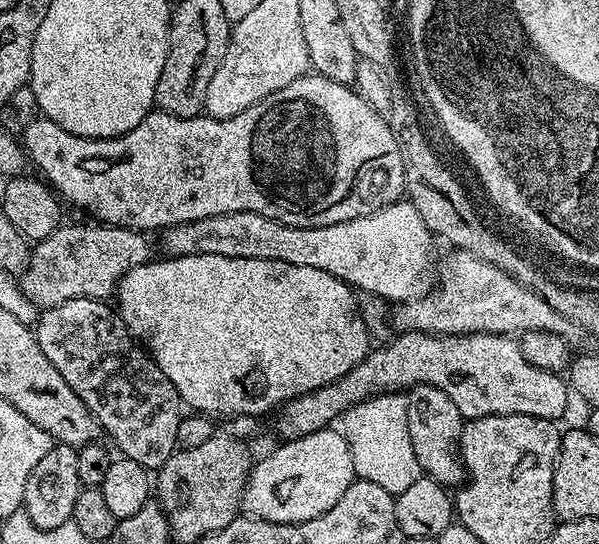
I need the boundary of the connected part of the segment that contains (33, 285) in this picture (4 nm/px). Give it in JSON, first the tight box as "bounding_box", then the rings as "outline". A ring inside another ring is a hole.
{"bounding_box":[18,225,152,309],"outline":[[[61,225],[49,237],[38,240],[31,248],[31,263],[18,280],[20,289],[39,309],[56,307],[74,299],[110,300],[116,294],[125,273],[131,267],[152,258],[151,243],[146,234],[130,227]]]}

